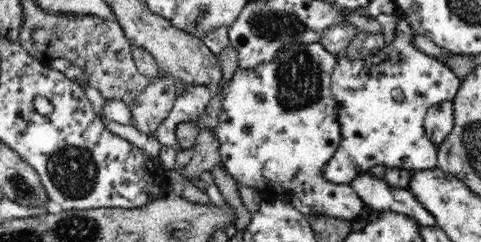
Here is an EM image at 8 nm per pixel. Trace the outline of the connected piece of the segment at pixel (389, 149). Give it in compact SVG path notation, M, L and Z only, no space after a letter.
M402 20L394 41L371 57L368 56L365 60L348 60L345 53L337 56L337 64L332 73L331 92L337 103L341 139L338 149L323 167L323 178L326 181L345 187L355 177L368 172L375 165L406 170L429 170L437 166L437 146L426 135L425 115L433 105L454 99L461 81L446 64L416 49L413 35L410 24Z

